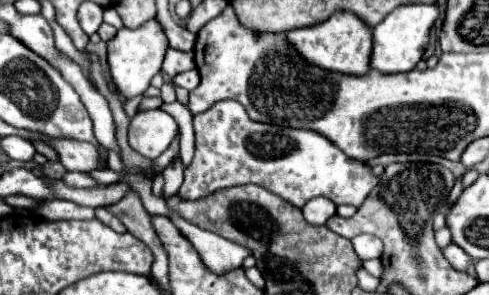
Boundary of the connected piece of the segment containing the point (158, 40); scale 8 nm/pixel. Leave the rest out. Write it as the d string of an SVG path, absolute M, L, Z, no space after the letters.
M156 18L144 22L136 30L122 28L110 42L108 42L108 64L110 64L110 74L114 78L114 84L118 86L120 94L124 98L132 98L142 94L148 86L154 74L160 72L164 54L168 50L168 38L164 34L164 28L158 24Z

